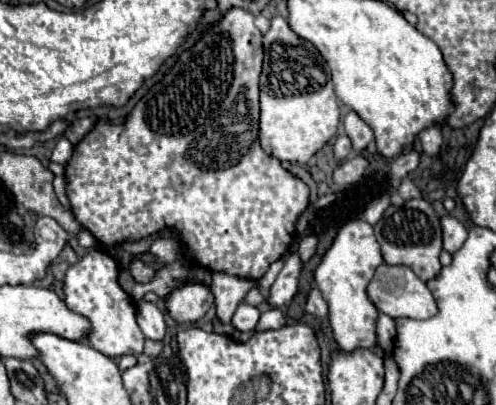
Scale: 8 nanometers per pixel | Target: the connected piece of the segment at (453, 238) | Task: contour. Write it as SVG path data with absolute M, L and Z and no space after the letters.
M443 217L441 225L443 225L443 249L453 255L463 247L467 239L467 229L453 217Z

